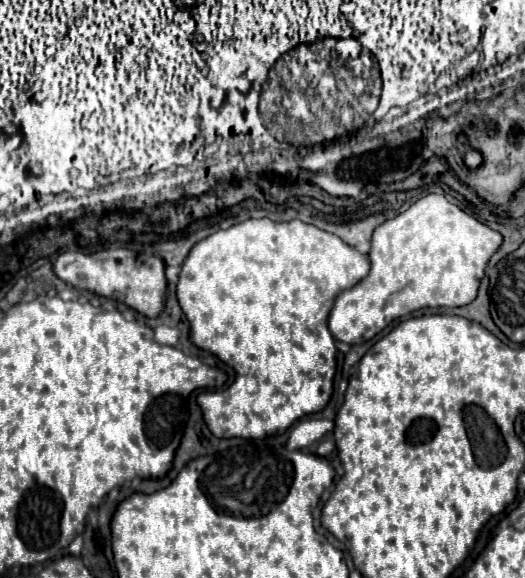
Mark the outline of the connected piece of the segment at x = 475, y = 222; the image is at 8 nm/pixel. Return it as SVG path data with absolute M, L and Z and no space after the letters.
M428 194L412 204L400 216L386 220L380 228L374 230L372 236L372 252L370 258L370 274L358 282L354 288L344 290L330 312L328 328L332 336L346 344L368 342L378 336L386 326L394 320L408 316L416 310L424 308L458 308L476 300L480 280L484 278L484 270L494 252L502 246L500 232L488 226L471 214L460 210L456 204L448 202L442 194Z

